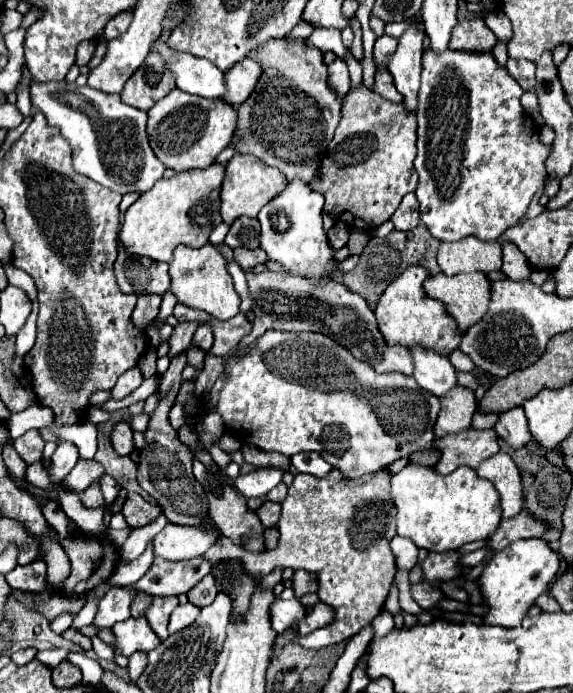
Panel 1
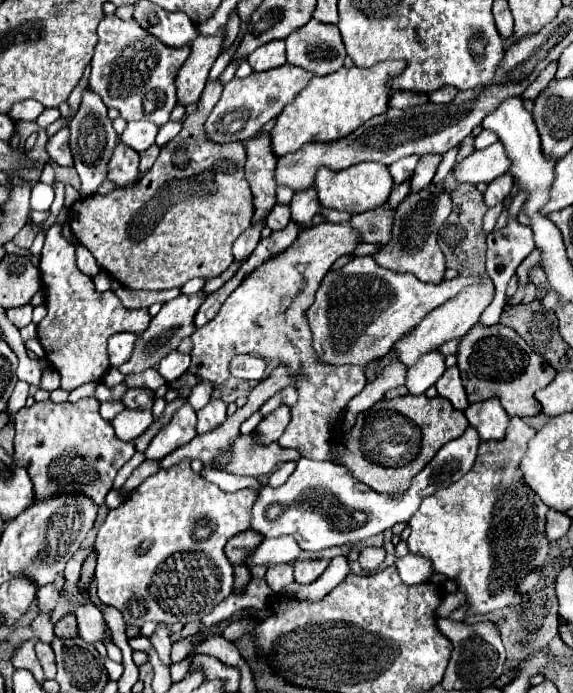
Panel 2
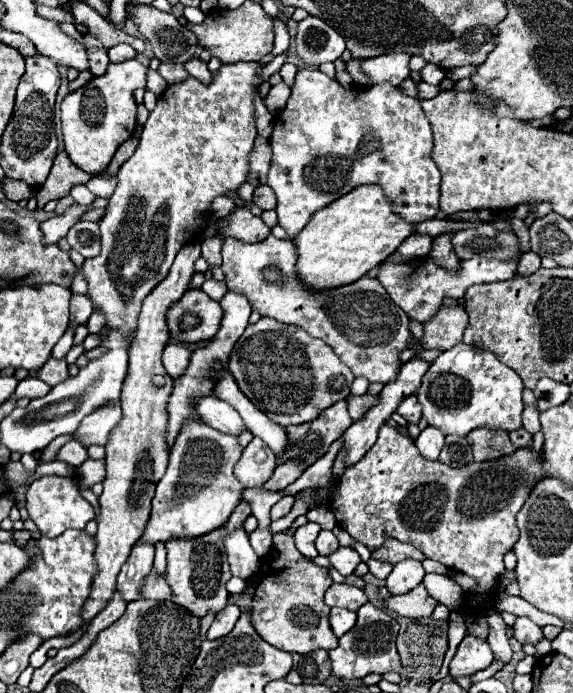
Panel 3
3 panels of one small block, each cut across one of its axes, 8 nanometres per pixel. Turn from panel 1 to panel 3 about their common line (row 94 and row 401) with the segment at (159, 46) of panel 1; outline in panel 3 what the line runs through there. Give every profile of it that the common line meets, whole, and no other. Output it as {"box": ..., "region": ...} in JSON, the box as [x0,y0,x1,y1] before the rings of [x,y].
{"box":[194,396,248,436],"region":[[[206,396],[206,398],[196,400],[194,406],[196,406],[196,412],[200,414],[200,418],[204,422],[208,422],[208,426],[212,426],[212,428],[216,428],[216,430],[220,430],[224,434],[240,436],[242,432],[248,430],[244,426],[244,422],[242,422],[240,414],[220,398]]]}

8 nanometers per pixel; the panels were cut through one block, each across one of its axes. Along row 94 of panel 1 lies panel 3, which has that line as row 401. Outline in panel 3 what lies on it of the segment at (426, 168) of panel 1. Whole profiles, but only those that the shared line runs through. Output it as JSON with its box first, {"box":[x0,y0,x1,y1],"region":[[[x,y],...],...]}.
{"box":[416,342,522,436],"region":[[[460,342],[442,352],[430,364],[420,388],[416,390],[416,396],[418,402],[424,406],[422,418],[428,424],[440,428],[444,436],[466,436],[476,428],[504,432],[514,432],[516,428],[522,428],[522,390],[522,378],[512,368],[498,362],[492,352]]]}

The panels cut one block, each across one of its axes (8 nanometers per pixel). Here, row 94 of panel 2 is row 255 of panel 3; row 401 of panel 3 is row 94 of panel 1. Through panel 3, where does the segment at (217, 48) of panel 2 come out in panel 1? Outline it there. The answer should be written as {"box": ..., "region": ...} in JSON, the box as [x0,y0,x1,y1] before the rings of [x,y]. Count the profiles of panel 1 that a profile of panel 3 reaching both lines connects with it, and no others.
{"box":[120,50,176,110],"region":[[[150,50],[144,64],[124,84],[120,96],[122,102],[126,102],[128,106],[134,106],[138,110],[148,110],[152,108],[152,104],[160,102],[174,86],[176,86],[174,78],[164,66],[162,58],[154,50]]]}

